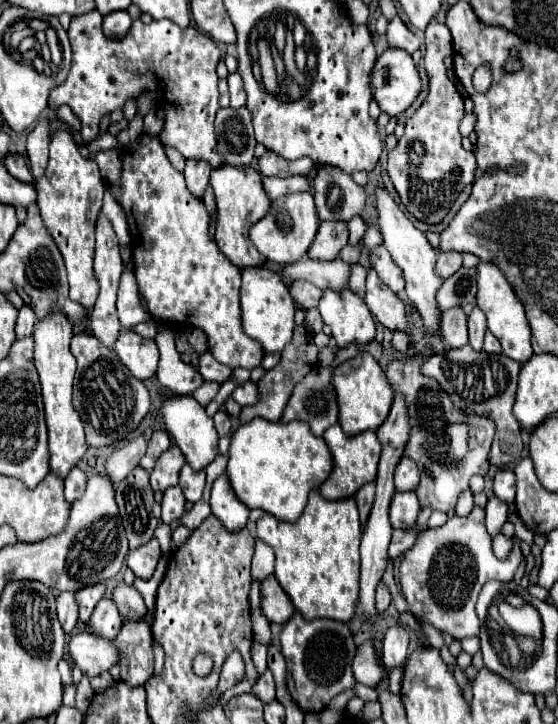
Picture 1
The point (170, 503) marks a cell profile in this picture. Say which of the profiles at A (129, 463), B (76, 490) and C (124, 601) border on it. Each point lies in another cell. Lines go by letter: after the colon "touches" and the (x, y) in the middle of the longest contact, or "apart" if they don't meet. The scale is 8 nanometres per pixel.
A: apart
B: apart
C: apart

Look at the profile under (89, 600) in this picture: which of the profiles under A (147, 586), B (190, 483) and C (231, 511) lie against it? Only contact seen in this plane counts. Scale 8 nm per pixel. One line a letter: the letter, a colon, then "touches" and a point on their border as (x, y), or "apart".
A: apart
B: apart
C: apart

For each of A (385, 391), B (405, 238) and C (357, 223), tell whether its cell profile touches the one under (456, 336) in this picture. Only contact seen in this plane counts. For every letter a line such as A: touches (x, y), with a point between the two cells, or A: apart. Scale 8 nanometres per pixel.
A: apart
B: touches (438, 325)
C: apart

